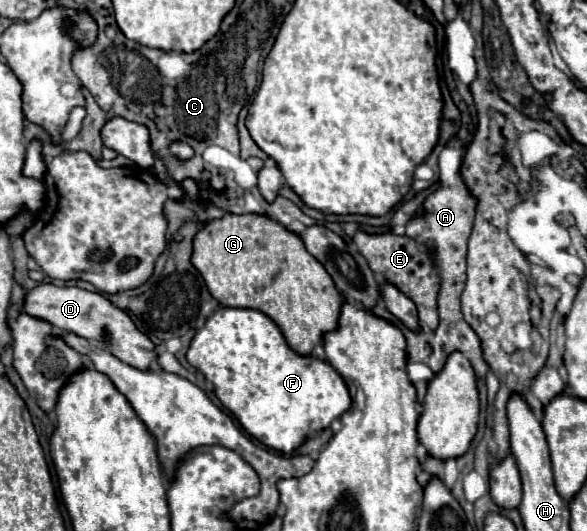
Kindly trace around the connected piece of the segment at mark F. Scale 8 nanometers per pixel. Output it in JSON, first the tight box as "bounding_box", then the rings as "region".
{"bounding_box":[186,308,352,454],"region":[[[252,308],[216,310],[194,336],[186,358],[190,366],[198,368],[206,380],[214,384],[214,392],[224,408],[228,408],[238,418],[250,436],[284,454],[292,454],[308,438],[310,430],[328,428],[334,418],[342,416],[352,406],[350,390],[330,362],[294,352],[284,340],[280,328],[266,314]]]}

